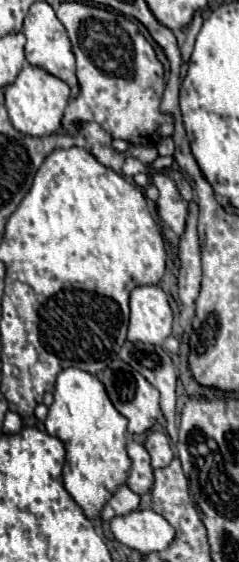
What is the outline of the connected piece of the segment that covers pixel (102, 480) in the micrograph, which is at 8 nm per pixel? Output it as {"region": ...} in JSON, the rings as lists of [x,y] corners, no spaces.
{"region":[[[65,368],[55,380],[45,432],[65,444],[63,484],[87,518],[93,520],[93,514],[105,506],[105,498],[109,498],[117,486],[123,486],[129,476],[129,456],[125,450],[127,418],[115,410],[105,386],[95,374],[79,368]]]}

